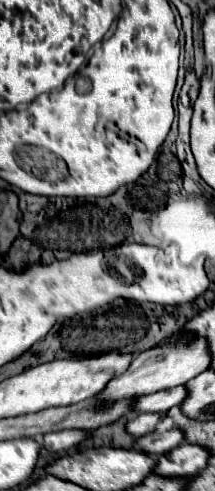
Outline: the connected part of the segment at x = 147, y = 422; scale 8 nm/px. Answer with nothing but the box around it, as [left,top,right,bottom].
[125,414,165,438]

